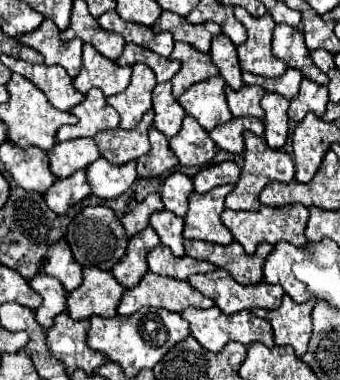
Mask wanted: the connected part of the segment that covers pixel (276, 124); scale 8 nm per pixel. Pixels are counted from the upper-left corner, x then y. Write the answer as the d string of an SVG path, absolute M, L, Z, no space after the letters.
M267 93L261 101L261 107L265 109L265 141L273 149L281 149L287 141L287 109L289 101L283 95L277 93Z

